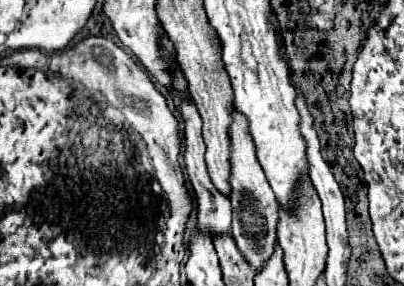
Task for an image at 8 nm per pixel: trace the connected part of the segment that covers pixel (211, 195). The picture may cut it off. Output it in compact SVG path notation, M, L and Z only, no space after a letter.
M193 100L189 102L181 102L181 106L177 106L177 114L183 122L183 144L185 144L185 152L183 152L183 162L185 162L185 172L187 172L187 178L193 186L193 192L195 192L195 200L197 200L197 218L199 218L199 224L201 228L209 230L211 234L219 234L219 232L229 232L229 226L231 226L231 204L229 204L229 198L225 194L221 194L209 174L207 174L207 166L205 166L205 142L203 142L203 136L201 136L201 116L193 104Z

